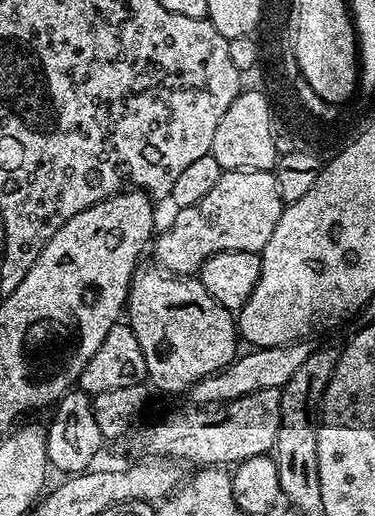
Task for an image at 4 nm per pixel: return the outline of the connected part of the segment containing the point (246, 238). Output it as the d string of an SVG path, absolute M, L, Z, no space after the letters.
M264 169L263 171L235 171L234 173L225 171L222 172L219 183L215 183L215 188L212 189L208 195L203 195L203 199L199 199L199 203L195 203L191 207L183 207L174 212L173 222L170 223L169 229L165 229L156 234L155 249L157 245L157 261L156 264L160 266L166 274L169 275L193 275L201 268L201 264L205 262L211 255L222 253L223 251L251 251L252 253L260 253L261 248L267 243L267 239L271 239L271 231L275 231L275 223L279 223L281 218L281 211L283 202L279 195L279 183L277 182L276 172Z

